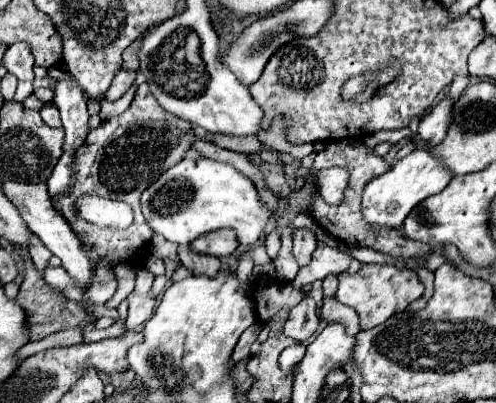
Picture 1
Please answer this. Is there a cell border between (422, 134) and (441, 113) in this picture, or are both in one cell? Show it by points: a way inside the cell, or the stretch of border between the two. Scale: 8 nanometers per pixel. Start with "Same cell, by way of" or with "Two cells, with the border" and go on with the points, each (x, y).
Same cell, by way of (430, 124)

